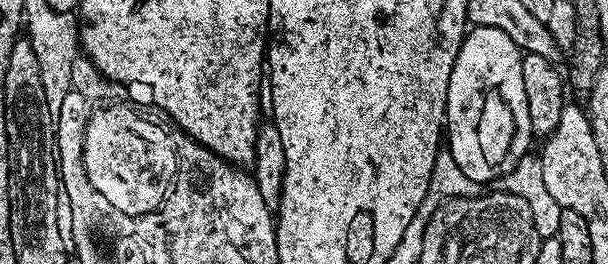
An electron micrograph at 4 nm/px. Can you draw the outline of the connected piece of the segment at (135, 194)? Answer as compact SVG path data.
M109 103L98 106L85 127L84 167L88 180L111 202L121 215L137 218L147 212L157 210L171 193L176 192L177 183L181 183L181 151L175 150L173 134L169 129L141 117L125 103Z

